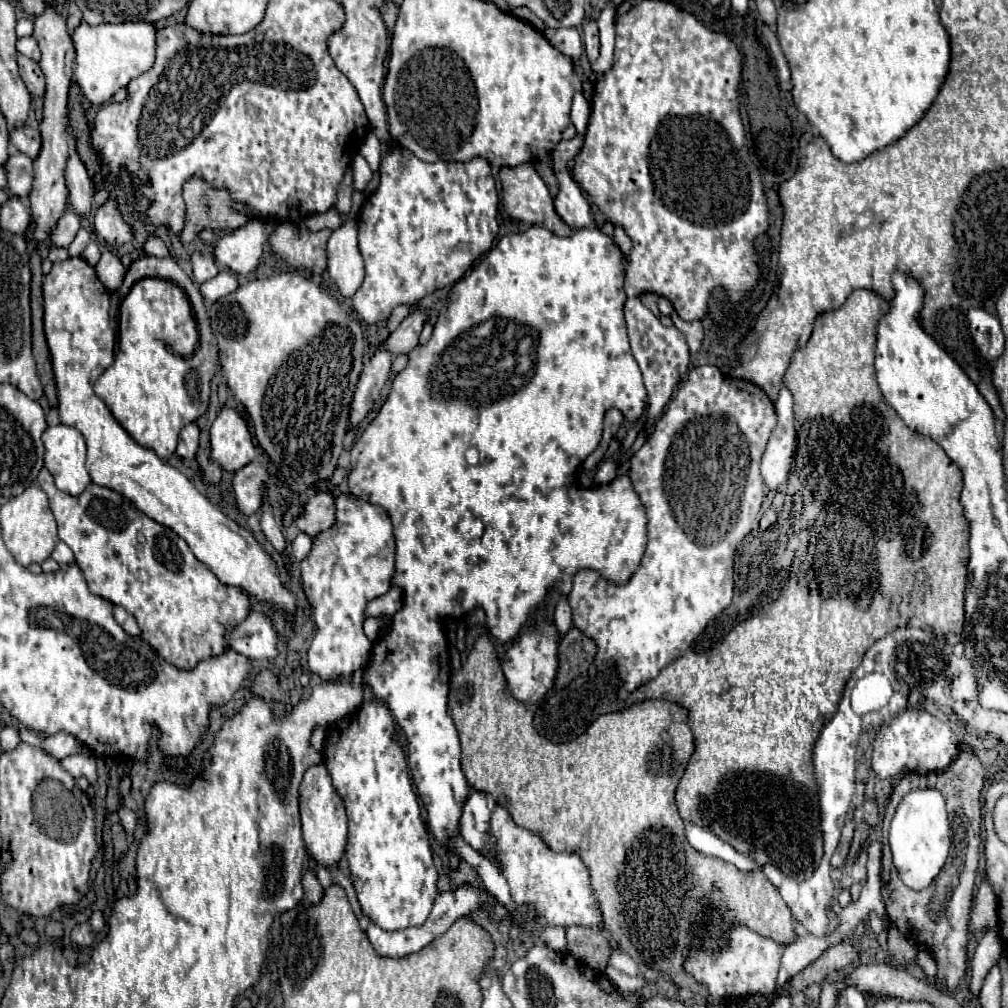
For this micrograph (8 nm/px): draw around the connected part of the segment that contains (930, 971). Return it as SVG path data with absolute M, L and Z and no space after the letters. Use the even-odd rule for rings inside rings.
M919 952L917 956L917 966L923 970L923 976L925 978L935 978L935 960L931 958L929 952Z

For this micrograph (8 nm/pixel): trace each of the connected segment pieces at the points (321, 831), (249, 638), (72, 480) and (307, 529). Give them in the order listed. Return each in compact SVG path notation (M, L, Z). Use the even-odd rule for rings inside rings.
M325 764L311 766L305 772L303 782L301 782L301 788L299 788L299 794L301 794L299 802L301 802L303 840L305 840L307 852L311 854L311 858L319 866L331 870L333 866L337 866L337 862L345 854L345 844L347 844L347 816L345 816L343 800L337 794L337 790L333 788Z
M251 612L243 622L227 630L227 648L247 658L275 658L277 636L271 620L261 612Z
M59 424L43 432L45 444L45 468L55 478L59 490L79 496L89 484L89 472L85 468L85 440L79 430Z
M327 492L313 494L307 504L303 516L295 520L297 528L309 536L317 536L335 524L335 498Z

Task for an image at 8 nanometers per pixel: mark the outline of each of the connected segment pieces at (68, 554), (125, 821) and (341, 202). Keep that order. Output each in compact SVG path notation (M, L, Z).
M59 542L59 544L55 546L55 550L53 550L53 554L51 554L51 556L55 558L55 562L57 562L57 564L71 564L71 562L75 560L75 556L73 556L71 548L69 548L65 542Z
M121 810L121 824L125 828L127 834L135 831L135 824L137 824L137 814L131 810Z
M347 170L343 182L339 184L339 190L337 190L337 202L335 202L335 210L339 210L339 214L349 214L349 208L351 208L351 170Z

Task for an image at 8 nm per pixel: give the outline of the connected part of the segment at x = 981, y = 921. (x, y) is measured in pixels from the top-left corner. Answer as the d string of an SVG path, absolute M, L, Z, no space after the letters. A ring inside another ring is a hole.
M983 874L979 880L979 888L973 900L973 912L971 912L971 928L973 930L989 930L999 920L999 898L995 890L991 888L991 882Z

